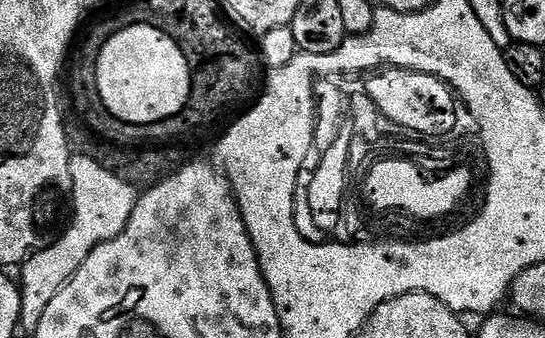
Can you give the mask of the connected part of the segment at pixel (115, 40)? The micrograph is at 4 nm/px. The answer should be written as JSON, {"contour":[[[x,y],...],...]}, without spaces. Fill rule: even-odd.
{"contour":[[[152,23],[136,24],[130,28],[124,28],[122,32],[116,32],[101,47],[101,53],[97,59],[97,85],[101,92],[104,92],[105,104],[109,104],[112,108],[111,112],[125,117],[126,120],[155,120],[180,108],[191,80],[186,76],[187,63],[183,50],[172,36],[168,36],[160,27]]]}

